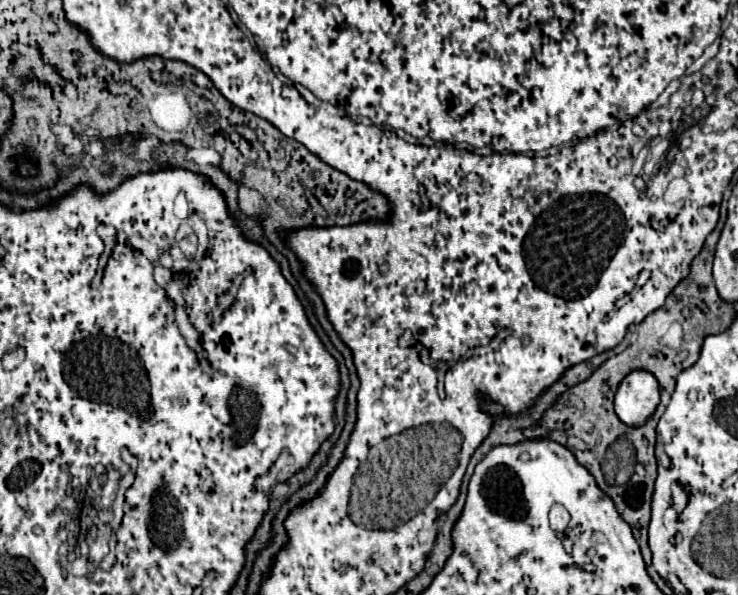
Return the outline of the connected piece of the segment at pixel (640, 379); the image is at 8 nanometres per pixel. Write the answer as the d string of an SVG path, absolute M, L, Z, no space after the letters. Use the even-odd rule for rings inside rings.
M646 369L630 371L618 385L614 403L616 415L630 427L644 425L644 421L654 413L660 401L658 381Z

